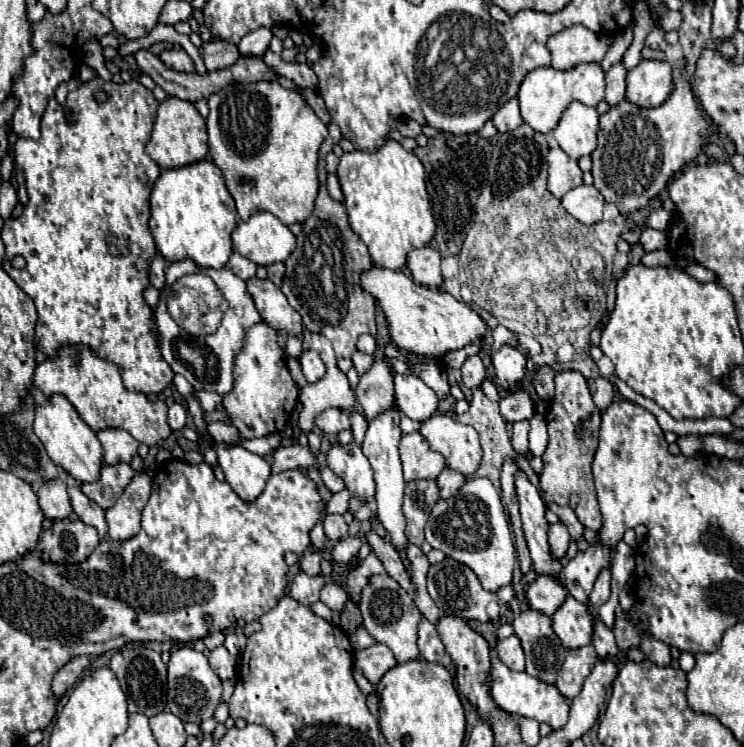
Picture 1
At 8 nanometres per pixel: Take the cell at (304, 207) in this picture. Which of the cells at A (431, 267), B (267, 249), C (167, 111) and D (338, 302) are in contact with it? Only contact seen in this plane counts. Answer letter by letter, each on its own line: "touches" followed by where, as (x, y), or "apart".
A: apart
B: touches (270, 213)
C: touches (207, 137)
D: touches (317, 174)

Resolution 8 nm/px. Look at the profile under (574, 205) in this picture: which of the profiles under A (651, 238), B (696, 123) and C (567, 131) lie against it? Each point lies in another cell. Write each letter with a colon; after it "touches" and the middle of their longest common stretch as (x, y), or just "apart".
A: apart
B: touches (600, 193)
C: apart

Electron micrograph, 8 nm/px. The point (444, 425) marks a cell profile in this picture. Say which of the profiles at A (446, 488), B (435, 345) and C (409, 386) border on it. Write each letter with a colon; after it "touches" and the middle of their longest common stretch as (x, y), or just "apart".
A: touches (457, 471)
B: apart
C: touches (429, 417)

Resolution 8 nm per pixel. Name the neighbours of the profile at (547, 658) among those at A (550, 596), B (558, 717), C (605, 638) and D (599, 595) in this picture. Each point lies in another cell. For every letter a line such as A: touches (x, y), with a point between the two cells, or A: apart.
A: touches (538, 611)
B: touches (539, 678)
C: apart
D: apart

